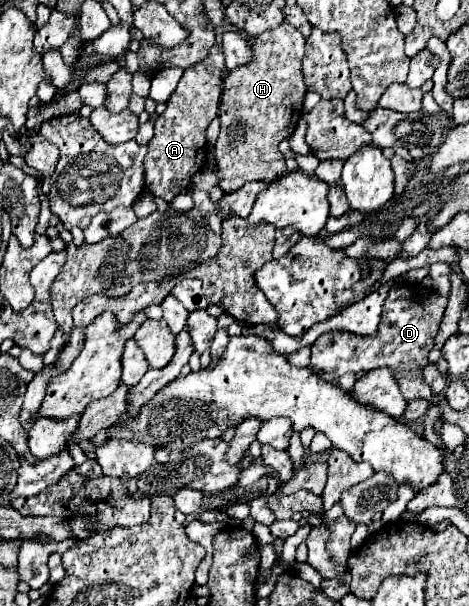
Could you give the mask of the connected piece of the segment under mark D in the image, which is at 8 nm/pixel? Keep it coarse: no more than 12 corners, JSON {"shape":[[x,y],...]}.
{"shape":[[401,281],[377,335],[323,333],[329,381],[389,367],[405,399],[431,399],[423,367],[447,297]]}

